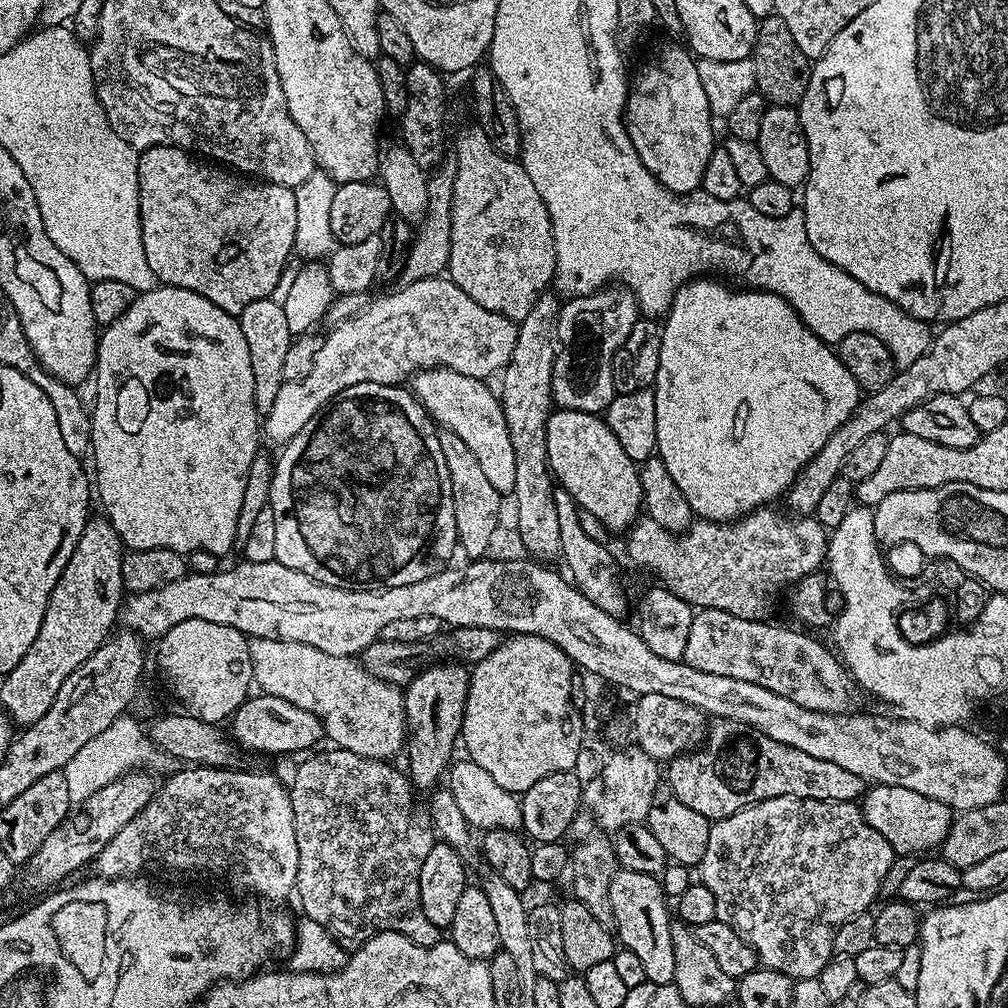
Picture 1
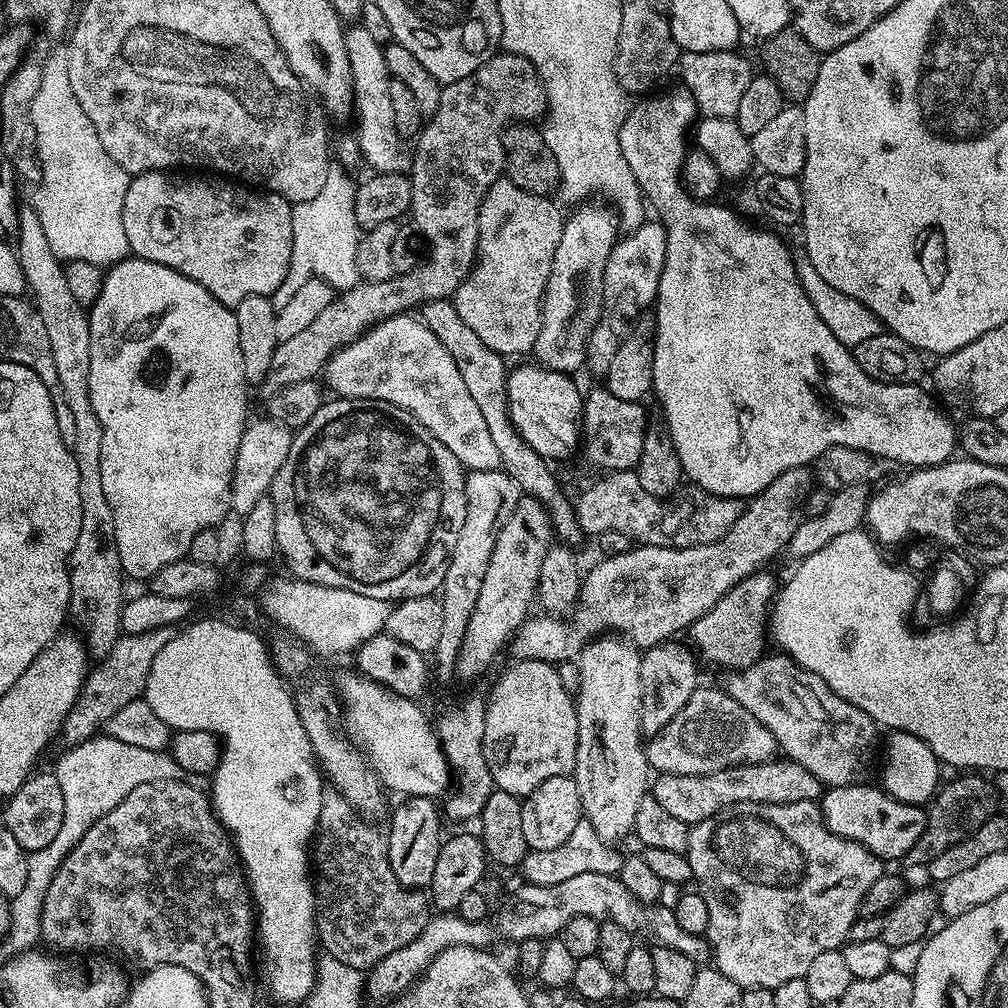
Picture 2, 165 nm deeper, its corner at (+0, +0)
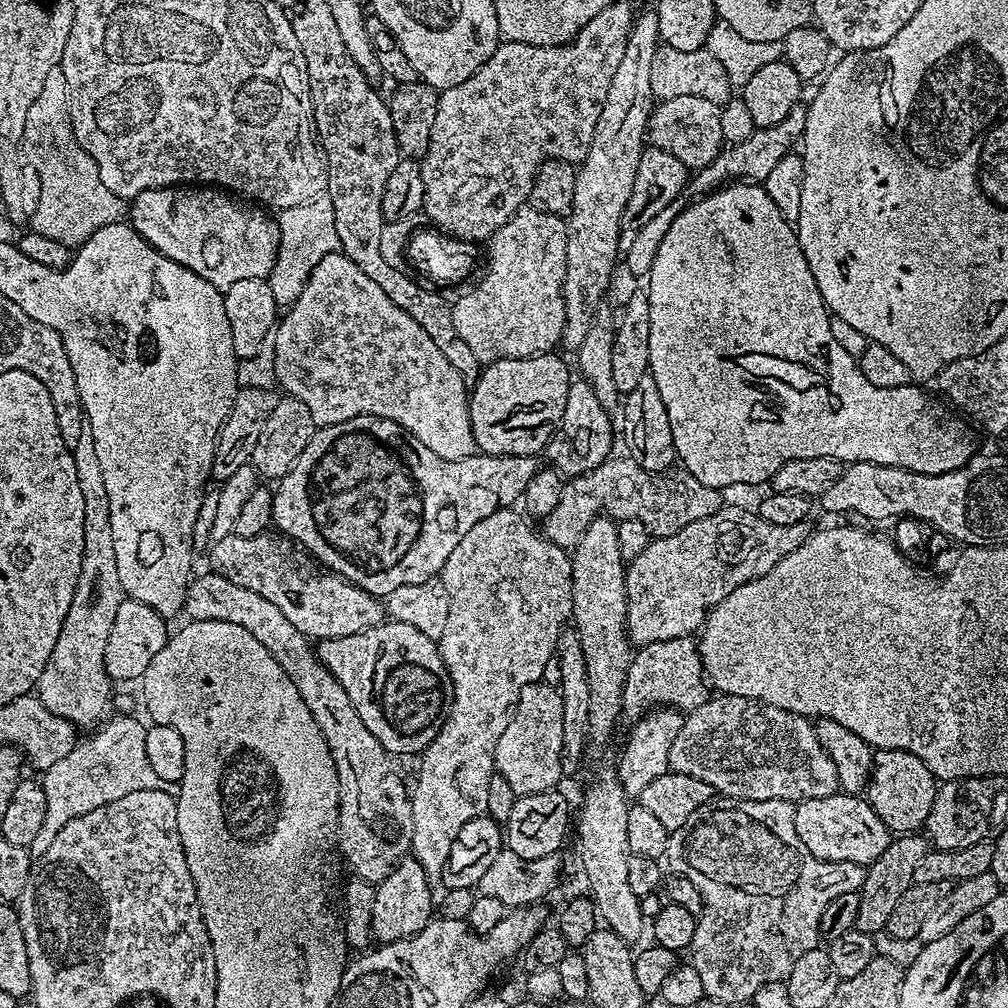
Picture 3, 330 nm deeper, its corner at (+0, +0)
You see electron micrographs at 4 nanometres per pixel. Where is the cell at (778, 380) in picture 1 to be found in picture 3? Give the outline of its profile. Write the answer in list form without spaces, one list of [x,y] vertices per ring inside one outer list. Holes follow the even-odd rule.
[[[729,182],[717,192],[693,199],[691,203],[681,210],[678,218],[674,218],[670,230],[666,230],[666,238],[662,238],[662,246],[658,246],[658,254],[654,254],[654,266],[646,277],[646,291],[650,302],[648,370],[654,382],[658,382],[658,394],[662,394],[662,403],[666,405],[670,431],[674,434],[676,458],[683,471],[694,474],[694,478],[698,478],[702,486],[727,490],[735,484],[767,485],[774,473],[782,470],[782,466],[786,466],[786,462],[794,458],[832,456],[845,465],[870,462],[891,468],[905,468],[918,474],[946,474],[950,470],[966,466],[966,462],[977,455],[976,440],[972,437],[973,429],[963,419],[953,415],[939,399],[931,400],[920,389],[923,387],[912,384],[897,388],[874,386],[866,379],[866,374],[862,374],[857,357],[842,350],[838,338],[834,338],[833,317],[824,304],[818,282],[814,282],[814,274],[810,274],[810,266],[806,262],[806,254],[802,254],[796,229],[789,220],[782,218],[778,206],[774,206],[770,194],[766,194],[763,183]]]

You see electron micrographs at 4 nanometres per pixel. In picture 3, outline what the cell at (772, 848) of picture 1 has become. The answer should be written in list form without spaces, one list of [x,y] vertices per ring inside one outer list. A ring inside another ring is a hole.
[[[720,798],[711,804],[698,806],[690,818],[677,832],[671,833],[668,838],[667,863],[672,863],[671,871],[677,876],[690,878],[690,882],[697,886],[699,893],[703,898],[703,910],[697,917],[696,932],[694,942],[690,949],[690,962],[695,966],[698,975],[701,976],[702,988],[707,999],[722,1001],[725,1004],[731,1002],[751,1001],[755,994],[764,985],[770,982],[783,983],[787,981],[788,976],[794,965],[803,954],[819,947],[821,934],[822,912],[838,894],[850,894],[859,892],[864,884],[865,865],[855,864],[854,862],[830,862],[822,858],[814,858],[810,850],[802,843],[802,838],[798,838],[798,830],[794,830],[794,814],[796,813],[796,804],[791,800],[733,800],[731,798]]]

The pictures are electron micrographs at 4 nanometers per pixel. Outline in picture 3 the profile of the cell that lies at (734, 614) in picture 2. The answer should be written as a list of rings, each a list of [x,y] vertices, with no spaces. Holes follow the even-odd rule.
[[[692,636],[670,638],[666,642],[641,644],[632,653],[632,661],[626,670],[626,682],[622,690],[623,719],[640,720],[653,708],[677,708],[689,713],[698,710],[710,698],[710,685],[702,671],[700,650]]]

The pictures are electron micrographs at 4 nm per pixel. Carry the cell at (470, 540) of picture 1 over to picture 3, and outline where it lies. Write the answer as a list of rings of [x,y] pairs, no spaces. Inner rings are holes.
[[[515,507],[499,508],[490,518],[482,518],[482,522],[470,526],[444,563],[442,579],[446,594],[450,594],[450,618],[438,643],[452,683],[452,708],[438,738],[419,757],[420,773],[411,793],[414,810],[411,853],[433,882],[440,880],[458,830],[476,816],[487,813],[486,794],[490,791],[490,778],[496,772],[498,738],[510,726],[522,690],[541,683],[546,662],[556,655],[558,638],[572,620],[572,570],[566,566],[565,549],[544,539],[537,529],[535,532],[528,528],[529,521],[516,511]]]

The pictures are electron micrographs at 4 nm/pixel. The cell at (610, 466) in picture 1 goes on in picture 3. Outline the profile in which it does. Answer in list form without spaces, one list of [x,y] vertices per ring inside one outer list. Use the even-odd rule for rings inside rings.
[[[544,352],[521,360],[495,360],[481,371],[468,397],[470,426],[481,453],[535,457],[547,449],[566,410],[570,383],[568,364],[556,355]]]

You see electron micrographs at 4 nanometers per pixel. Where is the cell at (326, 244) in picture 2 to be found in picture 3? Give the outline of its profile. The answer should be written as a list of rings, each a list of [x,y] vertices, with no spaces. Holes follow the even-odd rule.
[[[325,194],[315,196],[310,202],[302,202],[302,206],[281,208],[276,216],[276,225],[280,231],[278,258],[267,282],[274,294],[276,305],[287,306],[295,302],[298,294],[302,294],[318,262],[339,249],[338,230],[334,226],[334,202],[330,202],[330,198]]]

